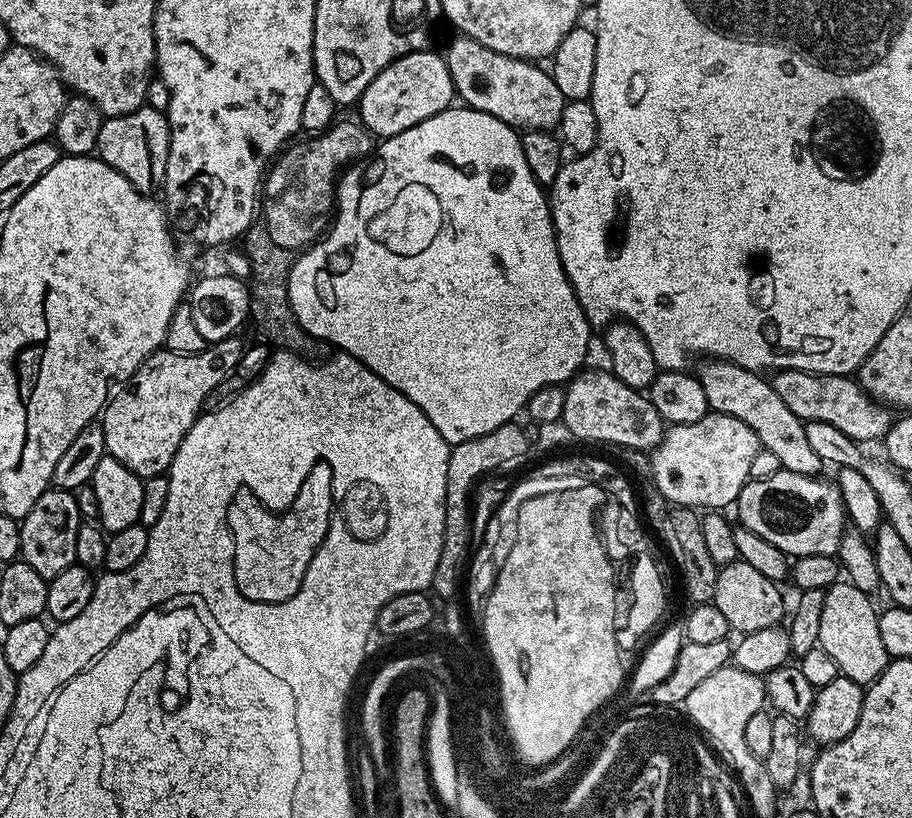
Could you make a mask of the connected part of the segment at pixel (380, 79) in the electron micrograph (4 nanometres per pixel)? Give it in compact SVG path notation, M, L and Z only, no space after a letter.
M409 50L376 75L374 82L366 86L358 101L358 115L368 131L376 138L397 136L439 112L453 107L456 87L450 78L448 63L438 51Z

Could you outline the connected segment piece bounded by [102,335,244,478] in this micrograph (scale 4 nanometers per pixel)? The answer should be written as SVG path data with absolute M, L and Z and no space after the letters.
M235 335L217 340L197 356L167 350L150 353L126 386L104 406L102 425L107 455L118 458L138 477L165 475L174 462L174 454L178 454L178 446L182 446L182 438L205 411L208 395L239 366L244 356L240 339Z

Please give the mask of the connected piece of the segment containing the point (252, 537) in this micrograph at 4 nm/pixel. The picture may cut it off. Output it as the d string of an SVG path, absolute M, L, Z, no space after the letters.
M324 461L315 464L295 502L283 512L270 511L248 488L236 491L227 507L227 524L235 546L234 574L239 592L263 604L290 599L301 588L302 578L325 540L334 507L333 471Z

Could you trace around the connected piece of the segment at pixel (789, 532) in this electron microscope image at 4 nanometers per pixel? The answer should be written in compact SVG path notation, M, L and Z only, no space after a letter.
M783 470L774 473L770 478L749 480L740 491L738 509L740 508L739 523L749 528L754 534L766 538L778 550L789 557L799 558L808 555L836 556L840 550L840 540L846 531L844 501L840 498L840 489L835 483L827 484L824 478L803 476Z

